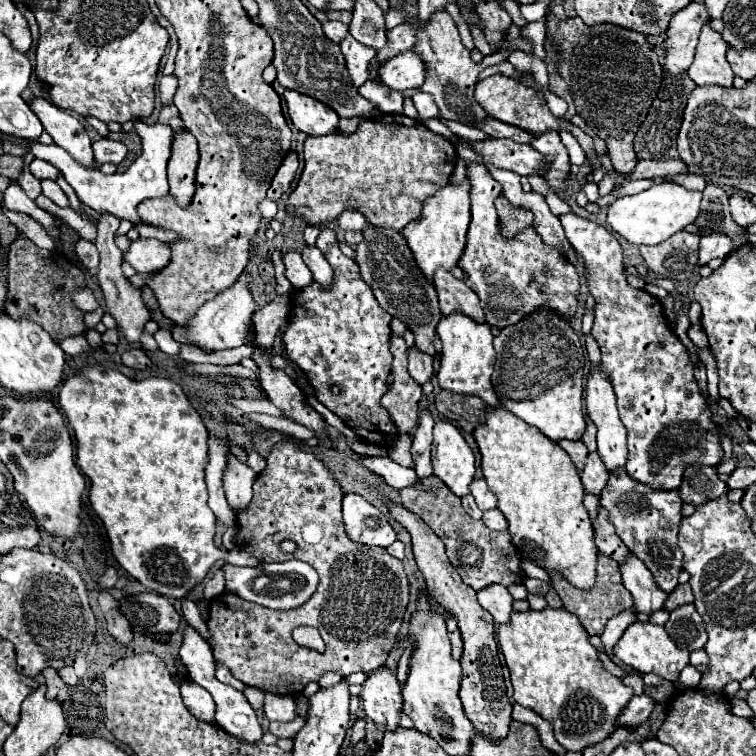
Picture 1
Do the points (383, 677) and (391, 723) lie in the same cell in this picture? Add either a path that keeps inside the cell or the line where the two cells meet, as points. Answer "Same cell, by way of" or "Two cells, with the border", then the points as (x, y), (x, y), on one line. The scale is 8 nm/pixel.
Same cell, by way of (391, 711)

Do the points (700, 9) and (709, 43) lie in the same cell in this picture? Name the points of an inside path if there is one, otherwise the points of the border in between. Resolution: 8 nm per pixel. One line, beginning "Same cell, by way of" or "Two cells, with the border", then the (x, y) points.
Two cells, with the border (687, 73), (687, 71), (690, 69), (690, 66), (692, 65), (696, 53), (696, 46), (699, 40), (699, 35), (702, 26), (707, 21), (709, 21)

